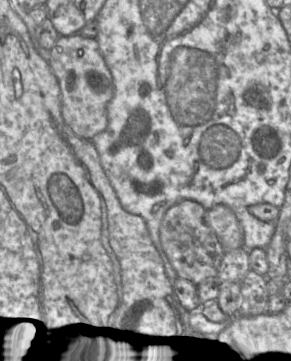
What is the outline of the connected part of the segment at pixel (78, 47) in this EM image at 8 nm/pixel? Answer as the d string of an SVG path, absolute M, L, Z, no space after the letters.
M60 35L50 50L48 64L59 85L64 123L75 135L92 141L108 124L108 105L113 98L112 75L96 38Z

